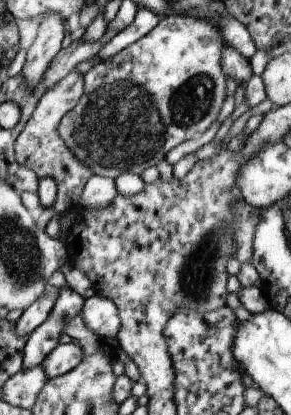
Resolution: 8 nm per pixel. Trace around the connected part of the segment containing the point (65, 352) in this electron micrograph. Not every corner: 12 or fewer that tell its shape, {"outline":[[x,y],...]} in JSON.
{"outline":[[58,344],[43,360],[47,380],[71,372],[86,349]]}

